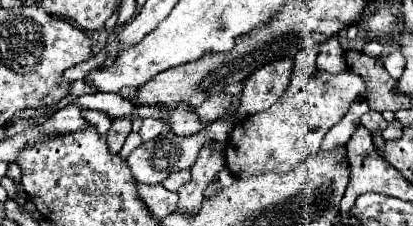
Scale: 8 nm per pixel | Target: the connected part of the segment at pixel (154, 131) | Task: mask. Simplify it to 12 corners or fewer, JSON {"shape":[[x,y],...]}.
{"shape":[[146,118],[138,134],[144,142],[170,130],[166,122]]}

